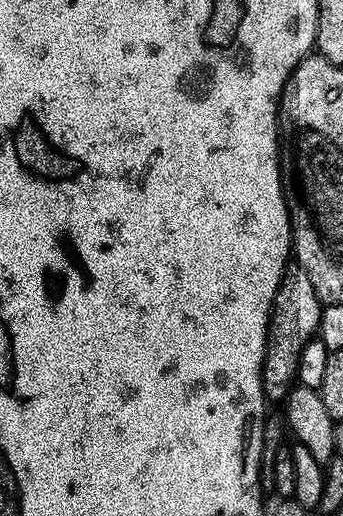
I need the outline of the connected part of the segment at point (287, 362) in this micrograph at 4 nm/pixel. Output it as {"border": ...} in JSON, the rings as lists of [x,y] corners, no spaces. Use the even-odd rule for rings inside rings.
{"border":[[[298,264],[285,269],[276,299],[272,301],[272,317],[268,319],[268,347],[264,350],[262,364],[262,388],[269,403],[283,403],[294,387],[298,372],[298,360],[302,352],[317,337],[320,328],[322,303],[310,276]]]}

